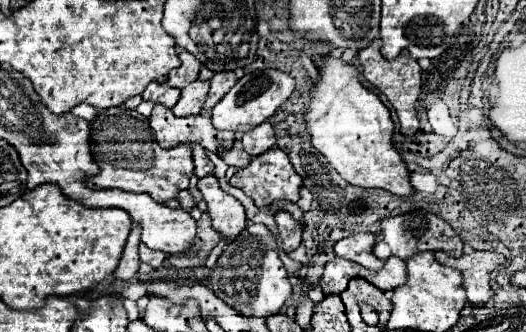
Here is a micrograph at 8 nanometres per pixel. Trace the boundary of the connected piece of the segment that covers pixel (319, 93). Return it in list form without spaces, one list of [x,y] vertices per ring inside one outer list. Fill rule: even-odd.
[[[327,56],[311,90],[311,104],[305,112],[313,146],[329,164],[353,186],[381,188],[395,196],[411,196],[415,190],[409,182],[405,160],[393,148],[393,122],[385,104],[359,82],[359,72],[343,60]]]

